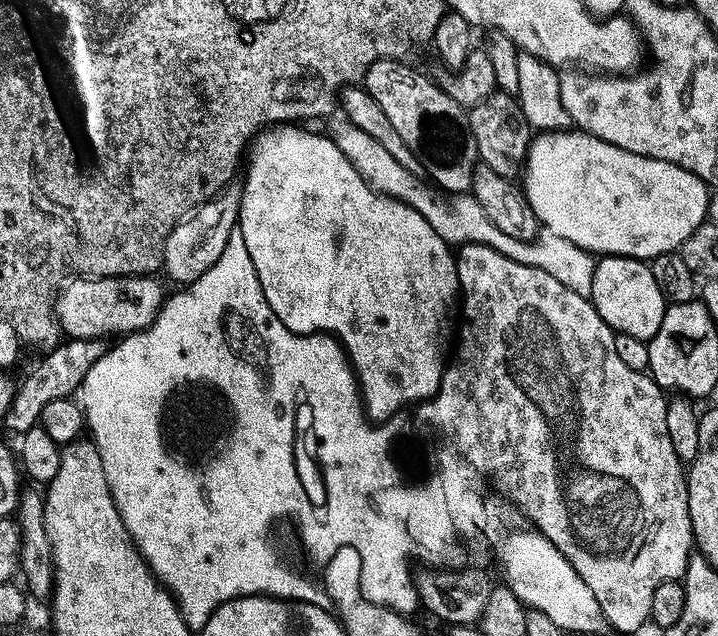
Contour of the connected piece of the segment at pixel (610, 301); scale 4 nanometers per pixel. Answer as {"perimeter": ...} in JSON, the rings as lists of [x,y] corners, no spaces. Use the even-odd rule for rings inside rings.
{"perimeter":[[[606,256],[595,263],[590,299],[602,322],[621,337],[629,336],[641,342],[652,340],[654,334],[658,334],[658,326],[662,326],[666,301],[662,290],[658,290],[658,282],[654,282],[651,267],[629,256]]]}

